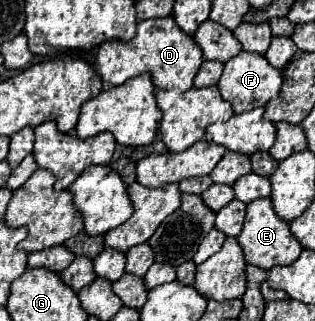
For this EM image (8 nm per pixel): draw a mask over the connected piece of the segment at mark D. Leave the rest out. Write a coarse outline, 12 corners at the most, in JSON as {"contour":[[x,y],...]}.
{"contour":[[174,16],[138,22],[104,42],[94,68],[112,86],[150,72],[158,88],[190,90],[202,60]]}

